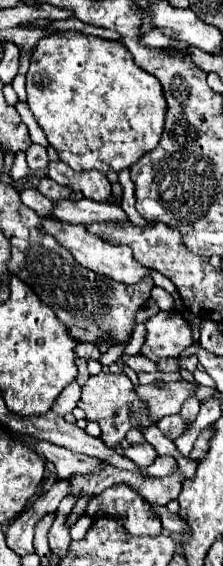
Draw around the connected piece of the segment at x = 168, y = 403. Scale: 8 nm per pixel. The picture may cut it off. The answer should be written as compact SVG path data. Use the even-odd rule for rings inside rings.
M182 380L182 382L164 384L164 388L156 388L156 386L136 386L136 392L148 404L150 418L154 422L158 422L162 416L180 412L182 402L188 396L194 396L194 386L188 384L186 380Z

